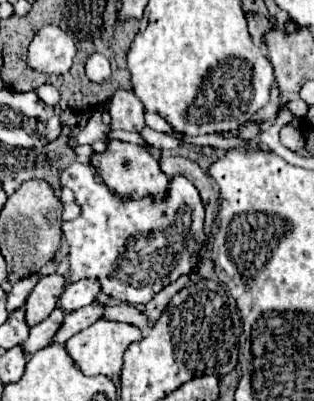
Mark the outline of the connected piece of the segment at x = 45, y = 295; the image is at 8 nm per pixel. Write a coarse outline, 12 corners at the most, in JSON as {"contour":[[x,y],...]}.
{"contour":[[44,275],[26,301],[28,327],[44,321],[64,293],[62,275]]}

